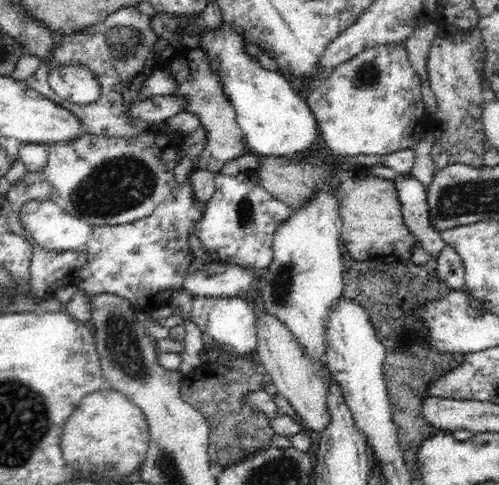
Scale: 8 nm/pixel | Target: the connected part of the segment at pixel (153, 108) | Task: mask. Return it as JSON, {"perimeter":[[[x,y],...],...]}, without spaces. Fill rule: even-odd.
{"perimeter":[[[174,94],[157,95],[132,103],[128,114],[132,116],[132,120],[138,118],[154,125],[180,113],[184,107],[186,107],[186,98]]]}

